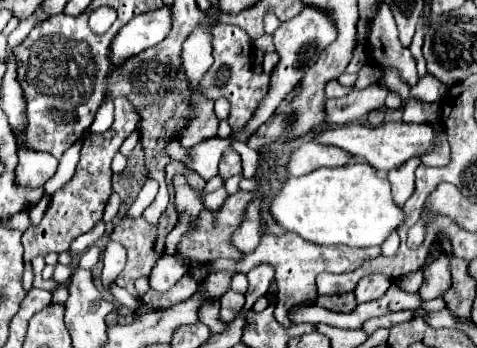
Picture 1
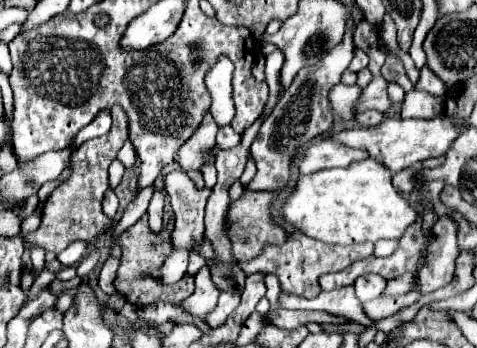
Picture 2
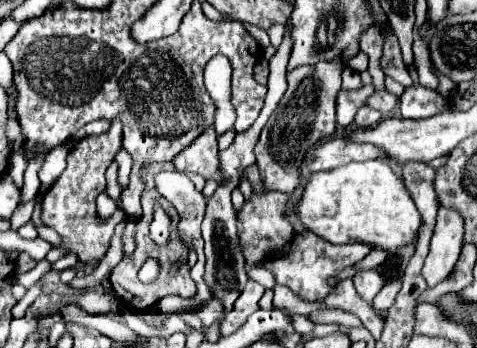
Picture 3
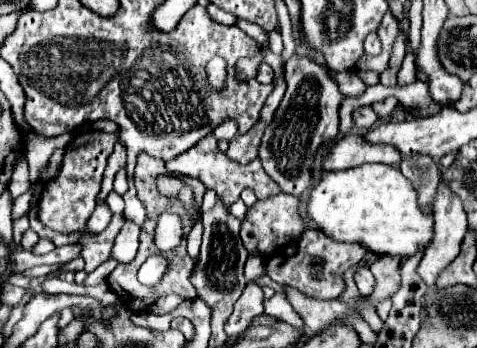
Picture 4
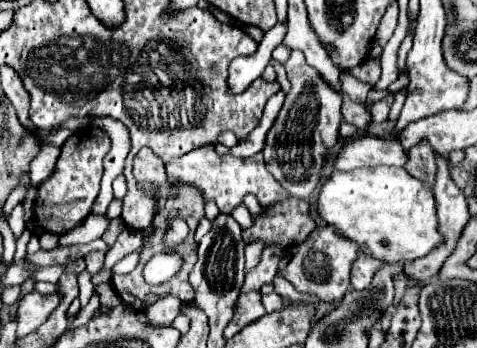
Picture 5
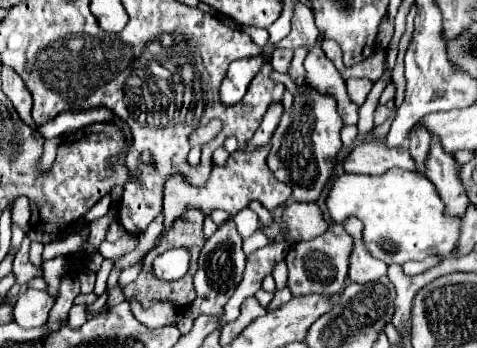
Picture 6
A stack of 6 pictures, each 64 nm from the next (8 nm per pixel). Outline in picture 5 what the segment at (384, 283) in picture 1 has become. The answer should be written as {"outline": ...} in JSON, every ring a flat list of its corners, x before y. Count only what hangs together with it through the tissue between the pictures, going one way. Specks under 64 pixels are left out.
{"outline":[[362,252,358,254,356,262,352,264,352,274,350,274,350,282,352,288,356,290,364,290,370,286,372,278,376,276,376,272,382,268,382,262,372,258,372,256,364,256]]}

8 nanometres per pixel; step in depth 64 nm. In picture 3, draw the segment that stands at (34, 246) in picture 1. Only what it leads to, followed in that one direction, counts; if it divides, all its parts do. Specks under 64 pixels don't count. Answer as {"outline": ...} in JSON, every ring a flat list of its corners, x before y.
{"outline":[[118,120,112,122,108,132,98,134,98,136,86,136,84,140,78,140,78,146,68,152,66,170,48,188,48,192,44,194,42,200,41,219,43,224,54,228,64,238,62,246,68,248,70,252,76,252,78,258,90,266,94,266,96,262,100,262,106,256,115,227,125,217,122,210,115,213,117,217,112,215,106,220,98,220,96,215,96,198,102,192,104,172,112,164,112,158,116,156,118,146,122,146,122,128,120,128]]}

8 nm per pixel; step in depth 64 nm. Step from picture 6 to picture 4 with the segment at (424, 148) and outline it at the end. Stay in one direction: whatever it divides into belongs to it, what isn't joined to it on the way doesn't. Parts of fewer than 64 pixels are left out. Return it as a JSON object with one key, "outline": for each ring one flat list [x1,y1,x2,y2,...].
{"outline":[[412,154,406,156,400,164,400,170,412,184,416,184,416,192,420,196,420,204,432,204,432,196,436,196,436,188,440,182,440,168,432,156]]}

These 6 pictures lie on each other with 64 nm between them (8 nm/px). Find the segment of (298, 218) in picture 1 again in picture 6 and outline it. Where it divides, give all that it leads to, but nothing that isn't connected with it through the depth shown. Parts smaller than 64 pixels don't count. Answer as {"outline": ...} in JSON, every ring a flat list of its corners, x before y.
{"outline":[[388,170,384,176,366,176,366,174,342,174,336,178,334,186,330,188,326,200,330,218,334,222,342,222,348,216,356,216,364,222,364,244,378,260,386,264,404,264,408,260,424,260,428,256,448,258,456,252,458,238,460,238,460,218,448,216,444,210,444,202,440,200,434,184,422,172,408,172,408,170]]}

